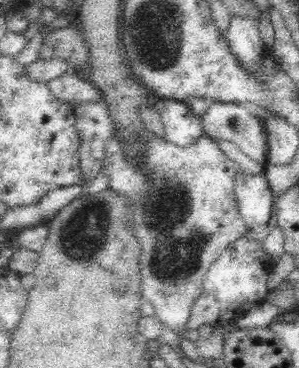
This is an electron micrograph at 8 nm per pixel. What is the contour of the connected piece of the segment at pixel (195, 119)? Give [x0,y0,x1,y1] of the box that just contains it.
[156,98,205,147]

